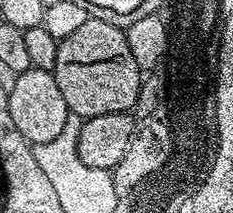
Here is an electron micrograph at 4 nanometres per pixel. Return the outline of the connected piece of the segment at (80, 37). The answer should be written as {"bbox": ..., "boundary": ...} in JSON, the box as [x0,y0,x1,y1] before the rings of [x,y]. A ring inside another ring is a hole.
{"bbox":[52,18,143,118],"boundary":[[[103,18],[83,22],[75,34],[58,43],[52,74],[70,113],[78,118],[112,112],[132,113],[143,79],[143,69],[131,55],[124,31]]]}

